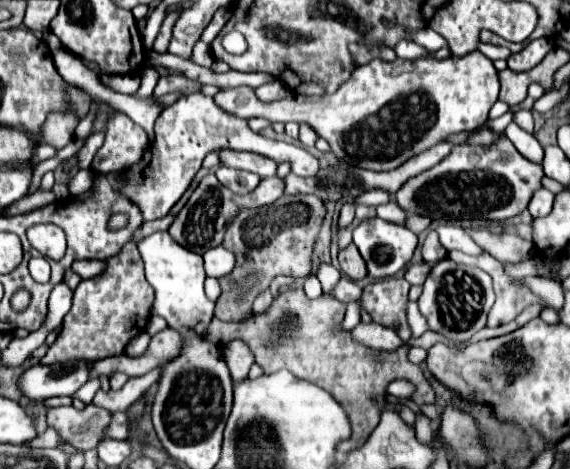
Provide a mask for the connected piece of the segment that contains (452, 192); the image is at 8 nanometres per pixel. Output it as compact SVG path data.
M505 138L505 140L497 140L497 144L491 146L471 146L471 144L453 146L453 152L449 152L449 156L445 156L445 160L441 160L437 166L421 172L415 178L409 178L397 190L395 198L405 212L429 216L433 220L441 220L441 218L443 220L475 220L475 218L505 220L521 214L527 208L533 192L541 188L541 178L543 178L541 164L533 164L527 158L523 158L517 152L517 148L511 144L511 140Z

